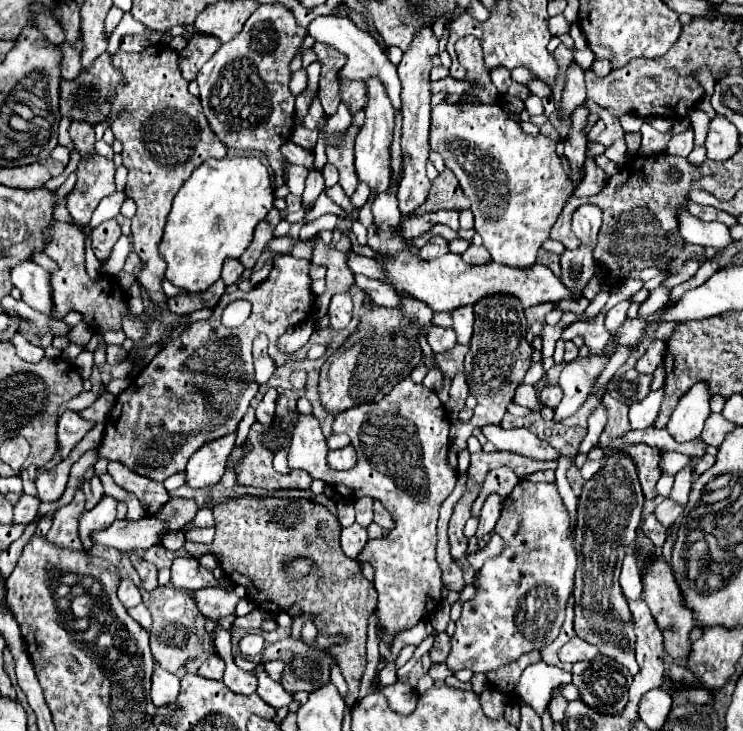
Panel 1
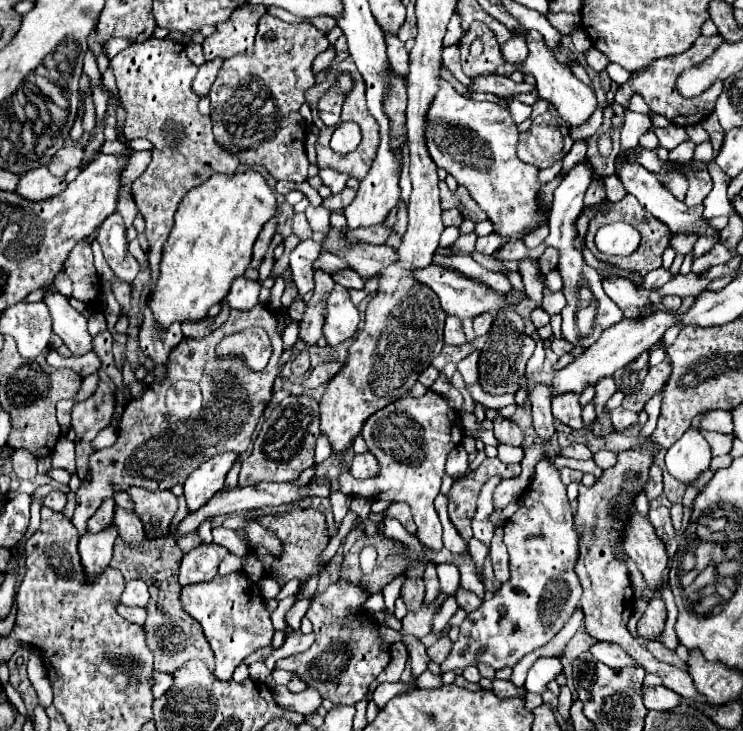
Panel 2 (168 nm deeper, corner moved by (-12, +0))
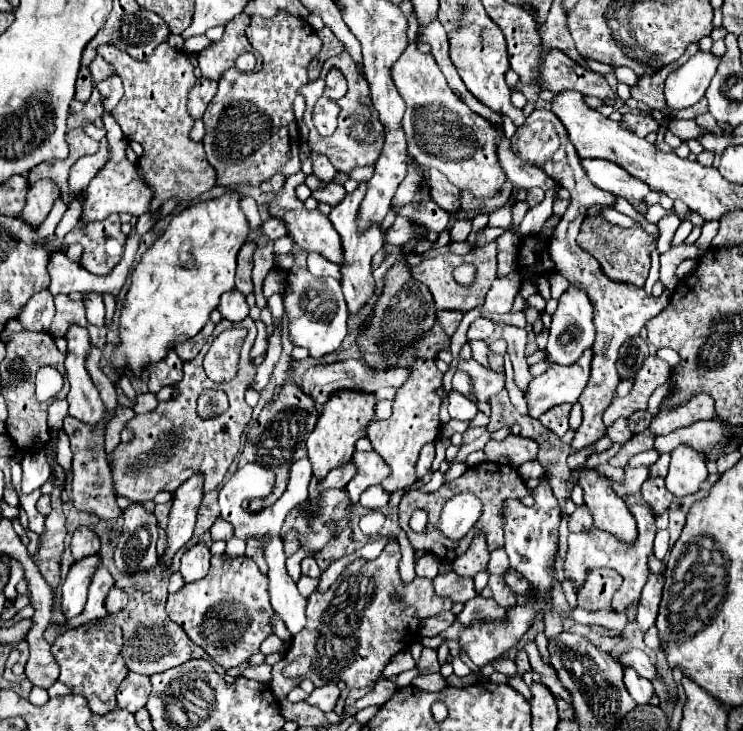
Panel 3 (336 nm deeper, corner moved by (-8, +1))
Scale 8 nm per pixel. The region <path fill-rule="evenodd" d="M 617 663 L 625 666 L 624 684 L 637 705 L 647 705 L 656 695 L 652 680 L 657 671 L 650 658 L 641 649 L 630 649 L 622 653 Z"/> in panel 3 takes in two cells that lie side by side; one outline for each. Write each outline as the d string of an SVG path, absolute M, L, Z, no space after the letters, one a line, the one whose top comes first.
M630 649L626 653L622 653L617 659L617 663L627 667L633 667L640 677L653 680L657 677L657 671L650 658L641 649Z
M633 667L625 668L624 684L637 705L647 705L648 701L656 695L652 680L640 677Z

